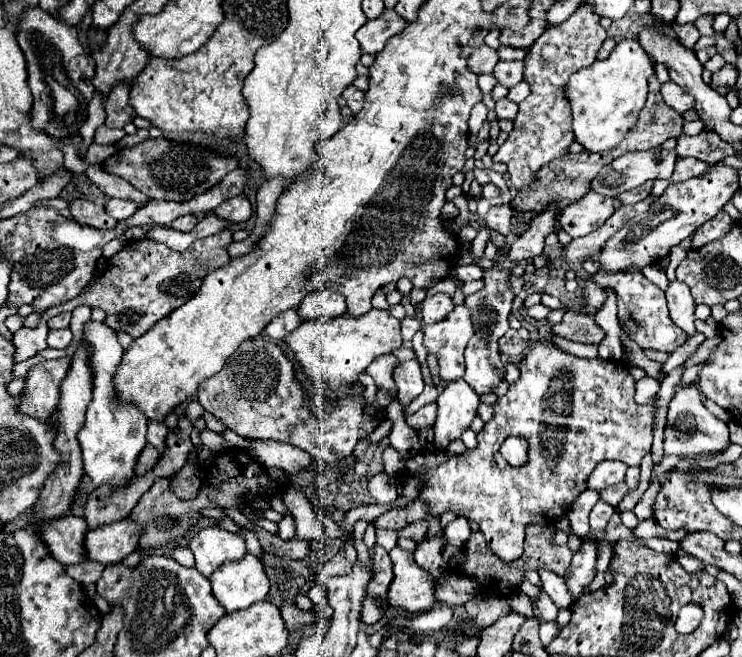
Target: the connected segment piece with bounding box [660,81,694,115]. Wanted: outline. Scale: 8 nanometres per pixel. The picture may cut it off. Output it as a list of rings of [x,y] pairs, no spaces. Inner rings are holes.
[[[672,81],[664,83],[660,93],[662,93],[666,105],[672,107],[674,111],[678,111],[680,115],[686,113],[686,111],[690,111],[690,109],[694,109],[694,99],[692,99],[692,95],[688,95],[680,85],[676,85],[676,83],[672,83]]]

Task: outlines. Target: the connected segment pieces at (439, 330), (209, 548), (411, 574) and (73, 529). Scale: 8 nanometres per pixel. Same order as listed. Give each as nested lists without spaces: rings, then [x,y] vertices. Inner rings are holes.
[[[456,305],[446,319],[422,327],[423,345],[436,353],[440,361],[440,377],[444,381],[460,379],[464,375],[464,349],[468,339],[474,335],[470,309]]]
[[[214,525],[198,531],[190,539],[188,547],[196,557],[196,569],[206,577],[210,577],[222,563],[238,561],[246,553],[246,543],[238,533],[230,533]]]
[[[394,547],[390,551],[394,563],[394,581],[388,597],[392,607],[402,607],[408,613],[430,611],[436,603],[434,577],[416,565],[414,553]]]
[[[60,517],[50,523],[40,523],[40,539],[56,561],[62,565],[88,561],[84,557],[84,533],[88,525],[80,517]]]

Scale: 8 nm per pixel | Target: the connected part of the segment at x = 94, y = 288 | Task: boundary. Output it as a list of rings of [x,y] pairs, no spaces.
[[[230,229],[220,231],[218,235],[210,235],[204,239],[198,239],[194,245],[190,245],[186,251],[174,251],[162,243],[156,243],[152,239],[140,239],[126,243],[126,247],[108,259],[104,273],[90,285],[86,291],[82,291],[76,299],[70,299],[64,305],[57,305],[46,310],[42,317],[42,323],[36,329],[22,327],[14,333],[14,345],[16,355],[14,361],[26,361],[34,357],[36,353],[44,351],[47,344],[48,326],[46,319],[64,311],[74,311],[80,305],[88,307],[100,307],[106,311],[106,323],[114,331],[124,331],[132,335],[134,339],[144,335],[154,323],[170,315],[174,309],[184,305],[198,289],[208,271],[214,271],[230,261],[230,255],[226,247],[232,243]]]

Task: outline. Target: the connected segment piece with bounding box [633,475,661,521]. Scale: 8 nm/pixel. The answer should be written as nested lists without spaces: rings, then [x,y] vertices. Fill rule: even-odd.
[[[651,475],[649,488],[646,490],[639,503],[633,509],[633,512],[639,521],[652,517],[652,505],[656,499],[658,491],[660,490],[660,487],[661,485],[659,479],[655,475]]]

